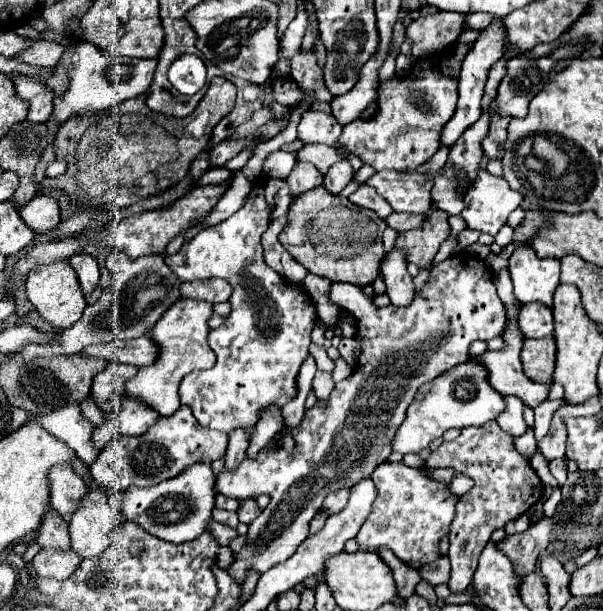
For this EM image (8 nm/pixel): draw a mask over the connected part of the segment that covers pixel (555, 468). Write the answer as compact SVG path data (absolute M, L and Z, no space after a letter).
M558 458L549 463L550 472L557 479L559 485L564 485L568 473L567 462L562 461L568 460L566 458Z

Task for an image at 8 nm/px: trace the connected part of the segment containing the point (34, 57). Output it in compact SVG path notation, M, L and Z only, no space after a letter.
M39 39L39 41L33 41L33 45L29 47L29 51L23 51L17 59L19 59L19 61L25 61L25 63L29 63L29 65L53 69L53 67L59 63L63 51L65 51L63 45Z

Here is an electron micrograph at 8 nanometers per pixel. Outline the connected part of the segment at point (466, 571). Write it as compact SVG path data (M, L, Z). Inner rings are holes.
M489 421L485 427L461 429L461 435L455 441L443 443L437 451L433 451L425 465L453 469L455 475L467 475L475 481L475 487L457 501L455 519L451 521L449 531L449 589L453 593L459 593L471 585L479 555L485 549L491 533L539 503L543 495L543 483L533 471L529 459L515 449L513 437L505 433L495 421Z

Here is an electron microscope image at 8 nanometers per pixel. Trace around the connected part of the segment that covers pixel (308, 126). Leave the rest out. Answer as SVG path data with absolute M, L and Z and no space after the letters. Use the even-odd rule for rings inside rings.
M305 111L299 123L299 139L303 143L323 143L335 145L341 135L341 125L331 113L323 111Z

